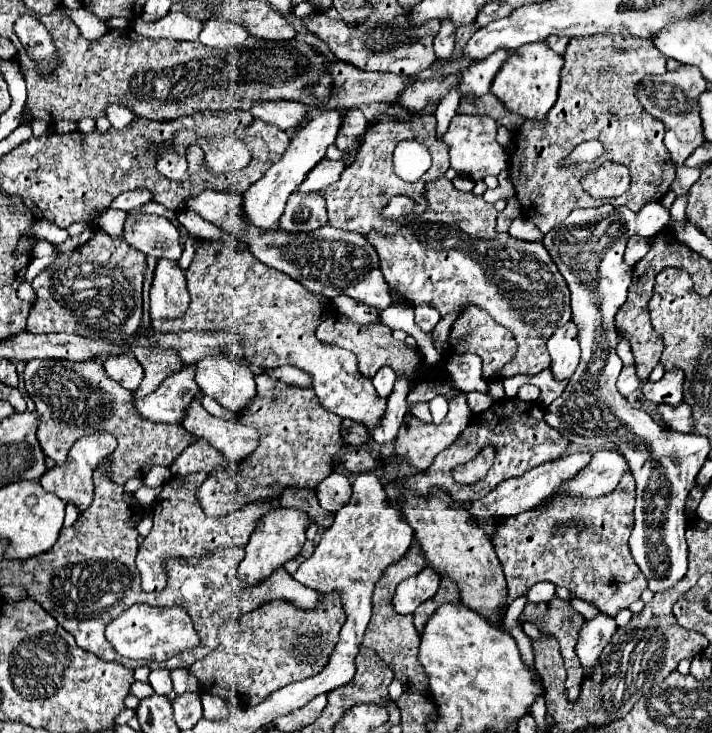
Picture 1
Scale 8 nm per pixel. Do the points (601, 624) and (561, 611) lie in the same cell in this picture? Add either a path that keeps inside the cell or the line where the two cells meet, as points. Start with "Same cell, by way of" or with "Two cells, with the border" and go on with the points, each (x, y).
Two cells, with the border (584, 619), (584, 624), (579, 630), (579, 639), (576, 643), (575, 652), (581, 661), (583, 672), (586, 675)

